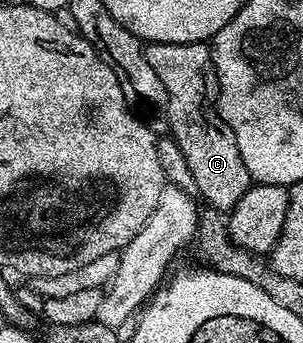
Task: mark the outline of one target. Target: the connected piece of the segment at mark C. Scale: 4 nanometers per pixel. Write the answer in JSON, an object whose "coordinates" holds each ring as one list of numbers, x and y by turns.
{"coordinates":[[156,42,155,44,147,43,145,49,148,66,152,66,152,70,156,70,160,82,164,82,164,90,168,94,168,102,164,109,164,115,170,119,168,132,180,146,180,150,184,154,184,162,188,162,188,170,192,170,197,195,199,197,202,195,209,207,216,208,223,214,229,213,230,209,236,206,236,202,240,202,240,198,244,198,252,181,248,174,248,166,244,166,244,162,240,158,240,146,236,146,236,134,232,134,232,126,228,126,225,122,214,124,218,102,218,75,211,45,206,42,197,44]]}

